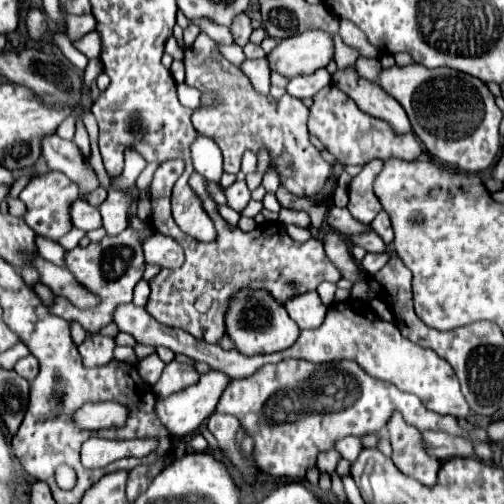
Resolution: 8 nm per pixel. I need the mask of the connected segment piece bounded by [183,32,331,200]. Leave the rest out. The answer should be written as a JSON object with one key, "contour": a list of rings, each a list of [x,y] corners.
{"contour":[[[201,32],[193,46],[185,48],[185,84],[197,88],[199,92],[219,92],[223,96],[223,104],[215,108],[199,108],[193,114],[193,126],[197,132],[211,136],[217,140],[225,166],[223,170],[229,174],[237,174],[241,168],[241,158],[247,150],[259,154],[261,150],[269,152],[269,168],[275,168],[281,180],[281,186],[297,198],[315,200],[325,182],[331,176],[331,164],[323,160],[321,152],[313,146],[307,130],[309,108],[289,94],[283,94],[275,100],[271,94],[259,94],[249,78],[231,62],[227,62],[219,52],[217,44]]]}

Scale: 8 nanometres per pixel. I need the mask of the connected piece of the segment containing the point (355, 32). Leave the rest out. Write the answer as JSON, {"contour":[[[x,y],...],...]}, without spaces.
{"contour":[[[341,20],[339,36],[341,36],[341,40],[343,40],[349,48],[355,48],[361,56],[365,56],[365,58],[379,58],[379,50],[369,44],[369,40],[365,38],[365,34],[363,34],[353,22]]]}

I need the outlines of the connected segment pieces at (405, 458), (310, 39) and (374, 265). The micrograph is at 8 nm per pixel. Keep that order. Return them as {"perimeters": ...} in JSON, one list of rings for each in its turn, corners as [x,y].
{"perimeters":[[[[399,414],[391,416],[387,428],[391,434],[395,466],[405,476],[411,476],[421,484],[425,484],[427,488],[433,488],[437,482],[441,462],[429,458],[427,452],[423,452],[423,444],[419,444],[419,430],[403,424],[403,418]]],[[[309,30],[279,42],[269,54],[271,70],[277,70],[285,78],[295,74],[313,74],[317,68],[325,68],[333,60],[335,44],[329,32]]],[[[367,254],[367,256],[361,260],[361,266],[363,266],[363,270],[365,270],[369,276],[373,276],[377,270],[381,270],[381,268],[385,266],[387,260],[389,260],[387,254]]]]}

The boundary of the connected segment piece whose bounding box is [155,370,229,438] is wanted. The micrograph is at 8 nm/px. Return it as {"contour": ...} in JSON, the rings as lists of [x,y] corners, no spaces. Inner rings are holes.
{"contour":[[[207,372],[199,378],[197,384],[193,384],[191,388],[185,388],[183,392],[177,392],[175,396],[169,396],[169,398],[163,398],[163,400],[157,400],[155,404],[155,414],[157,418],[161,420],[161,424],[171,432],[171,436],[175,438],[183,438],[183,436],[189,436],[191,432],[195,432],[203,420],[207,416],[211,416],[215,412],[215,406],[223,394],[223,390],[227,388],[227,382],[229,378],[223,376],[221,372]]]}

